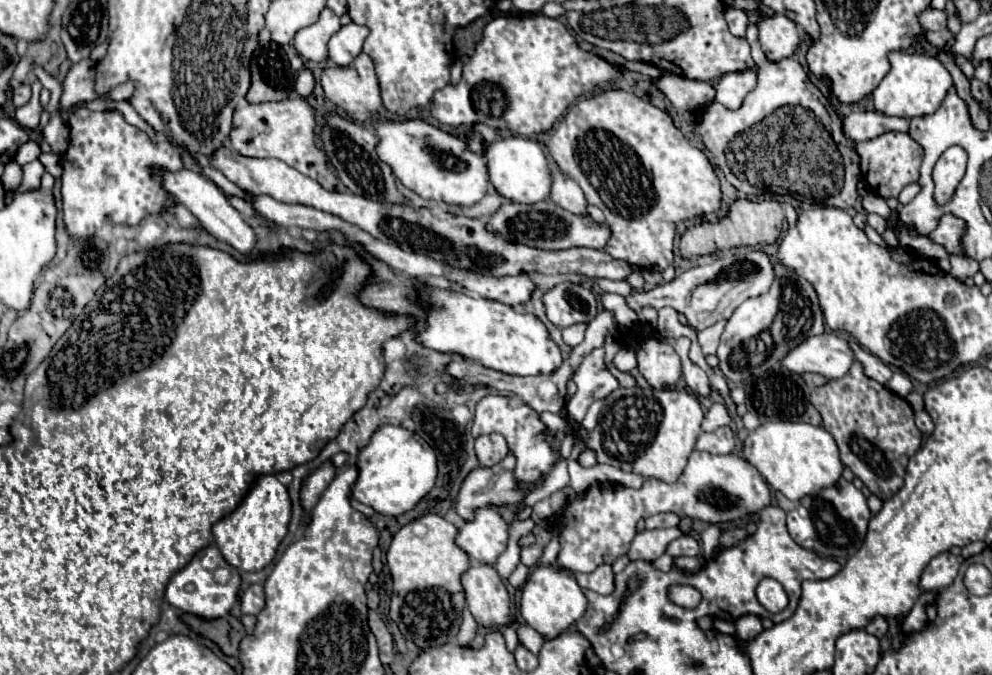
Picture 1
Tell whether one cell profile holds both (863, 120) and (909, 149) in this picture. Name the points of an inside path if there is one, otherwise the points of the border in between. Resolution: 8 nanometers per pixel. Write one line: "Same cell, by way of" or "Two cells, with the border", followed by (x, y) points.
Two cells, with the border (854, 145), (862, 141), (875, 139), (878, 135), (888, 131), (908, 132)

